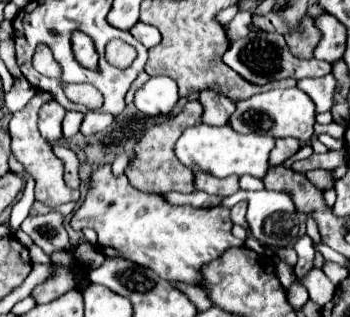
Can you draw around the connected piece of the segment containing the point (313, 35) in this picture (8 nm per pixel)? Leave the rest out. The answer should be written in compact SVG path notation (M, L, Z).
M312 17L300 19L299 30L285 36L291 52L299 57L312 57L312 49L320 41L320 31L314 27Z

